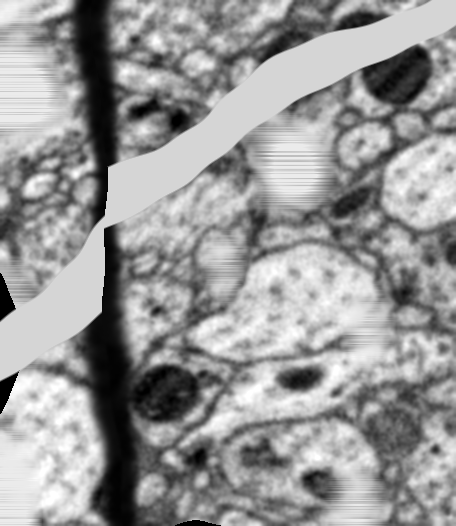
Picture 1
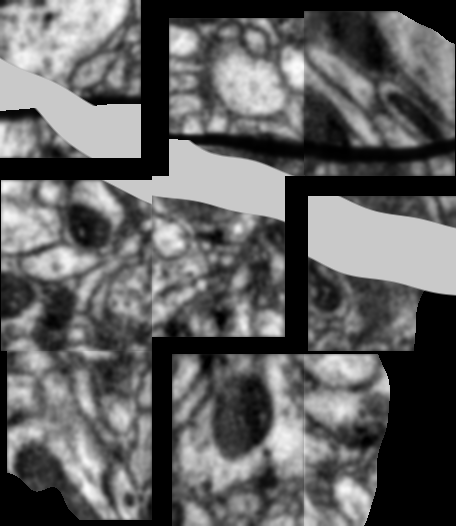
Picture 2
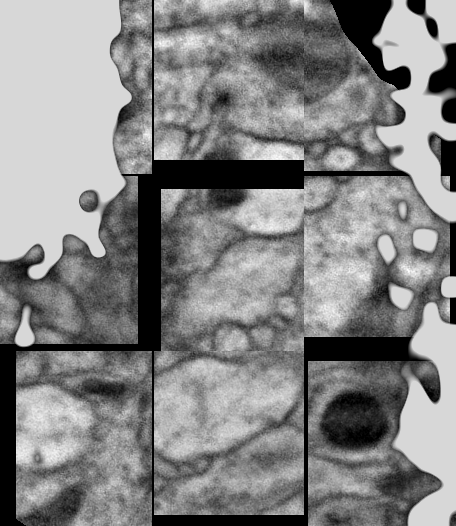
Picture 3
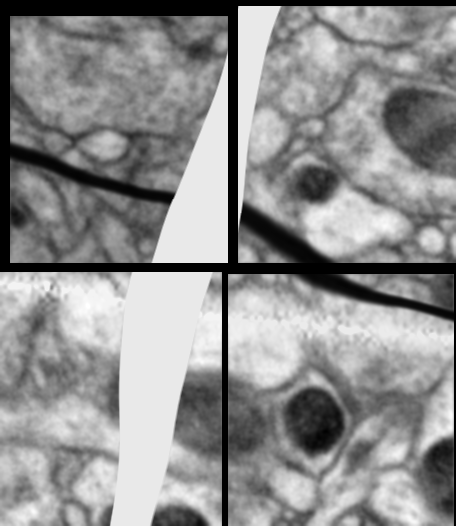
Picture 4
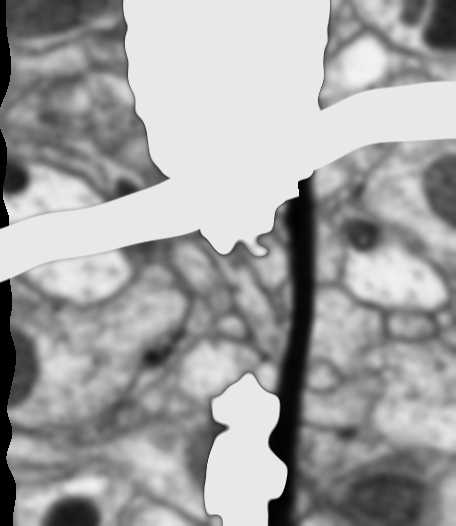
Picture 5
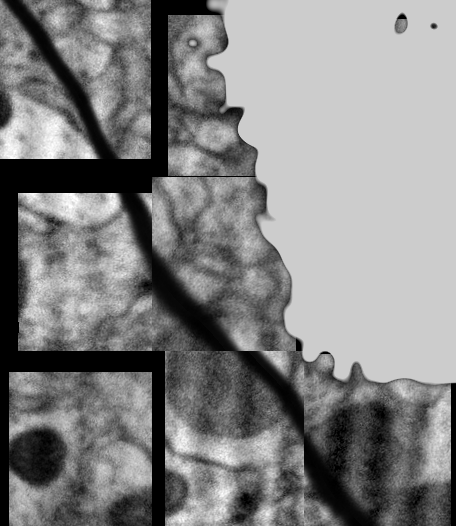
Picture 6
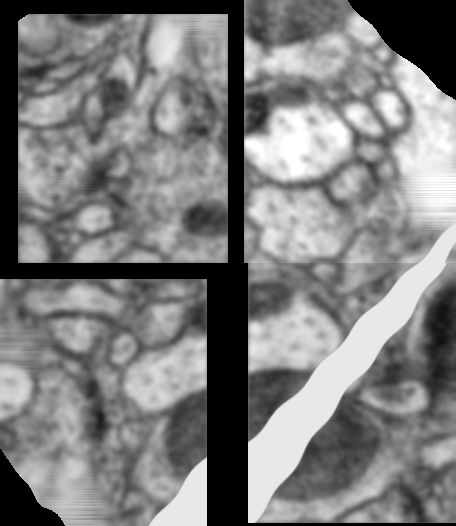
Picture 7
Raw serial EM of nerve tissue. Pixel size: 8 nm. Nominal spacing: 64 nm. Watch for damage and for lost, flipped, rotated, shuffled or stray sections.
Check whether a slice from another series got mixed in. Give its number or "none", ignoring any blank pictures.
2

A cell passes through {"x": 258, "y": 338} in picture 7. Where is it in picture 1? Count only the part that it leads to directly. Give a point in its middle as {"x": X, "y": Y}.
{"x": 295, "y": 300}

